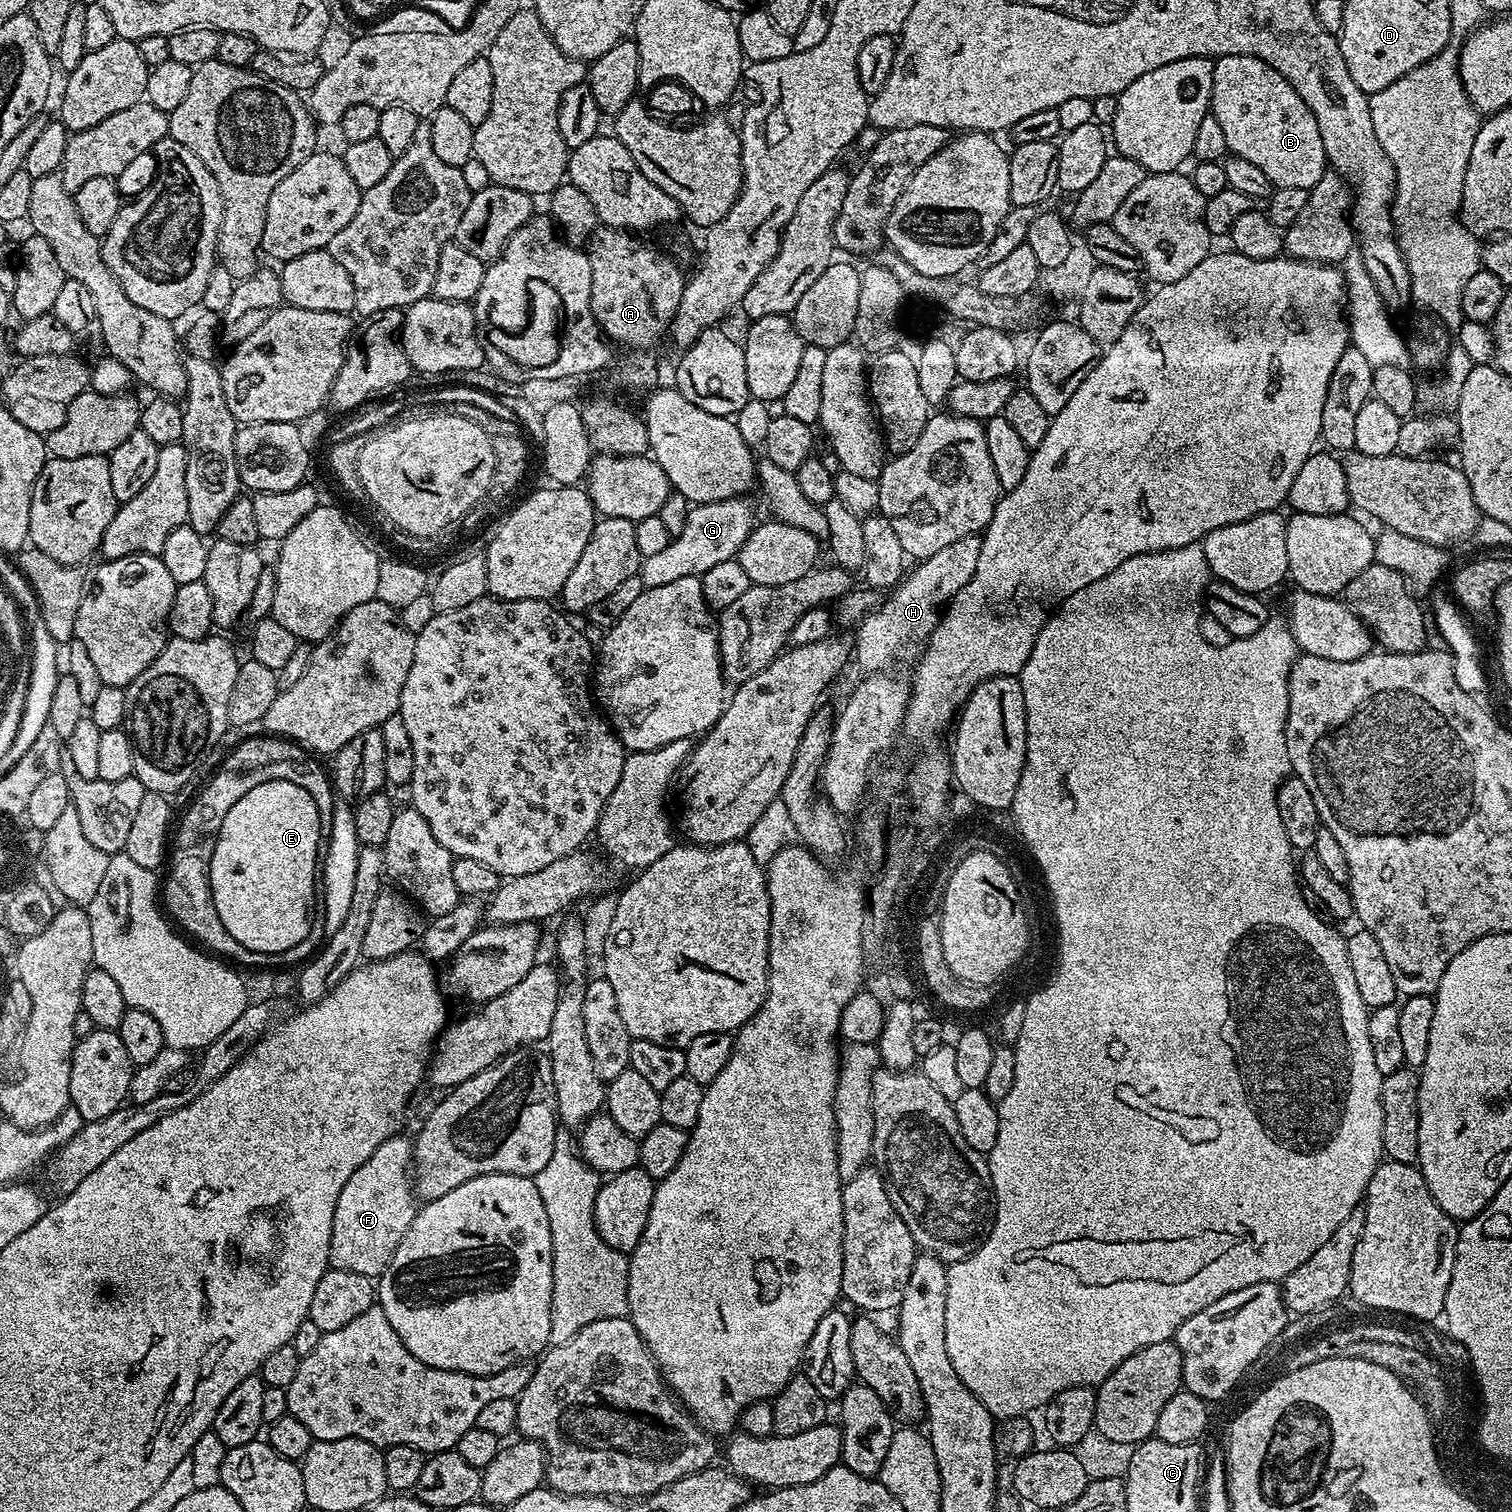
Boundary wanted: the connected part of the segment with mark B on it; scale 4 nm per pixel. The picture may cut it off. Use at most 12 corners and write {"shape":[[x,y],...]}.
{"shape":[[1213,63],[1229,153],[1275,187],[1329,167],[1318,122],[1278,70]]}

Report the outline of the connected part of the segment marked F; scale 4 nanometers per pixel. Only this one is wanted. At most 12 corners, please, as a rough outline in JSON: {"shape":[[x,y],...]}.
{"shape":[[392,1136],[342,1186],[328,1263],[385,1272],[418,1211]]}

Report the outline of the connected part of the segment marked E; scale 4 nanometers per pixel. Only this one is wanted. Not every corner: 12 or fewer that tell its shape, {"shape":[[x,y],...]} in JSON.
{"shape":[[263,782],[215,834],[214,910],[262,954],[318,900],[318,806]]}

